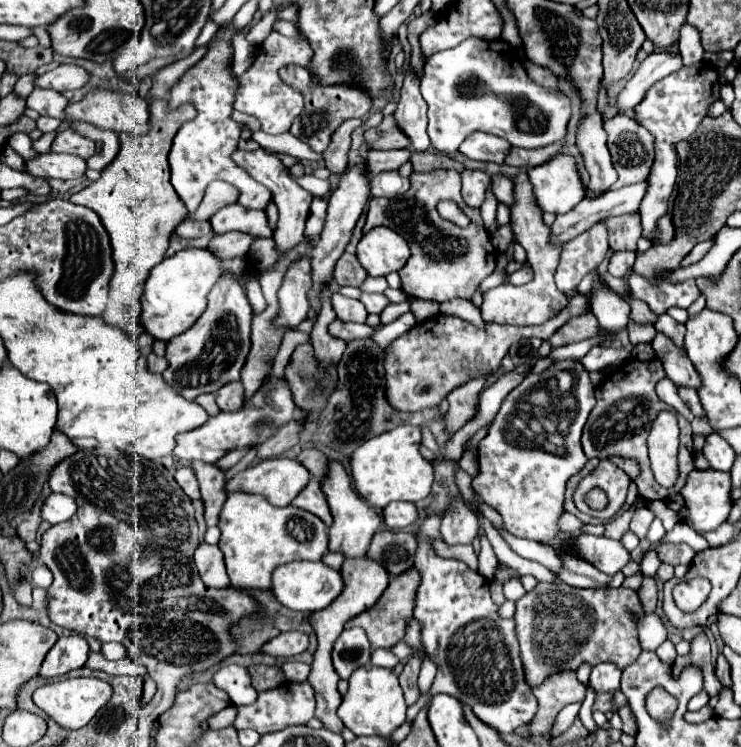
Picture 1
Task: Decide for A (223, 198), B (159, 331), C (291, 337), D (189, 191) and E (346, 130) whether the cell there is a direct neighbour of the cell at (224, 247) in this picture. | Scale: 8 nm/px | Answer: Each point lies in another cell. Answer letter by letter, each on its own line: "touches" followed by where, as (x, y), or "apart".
A: apart
B: touches (220, 257)
C: apart
D: apart
E: apart

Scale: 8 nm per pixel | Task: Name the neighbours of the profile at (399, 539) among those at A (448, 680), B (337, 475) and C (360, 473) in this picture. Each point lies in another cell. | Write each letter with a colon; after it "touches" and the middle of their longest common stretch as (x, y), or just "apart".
A: touches (416, 550)
B: touches (370, 541)
C: apart

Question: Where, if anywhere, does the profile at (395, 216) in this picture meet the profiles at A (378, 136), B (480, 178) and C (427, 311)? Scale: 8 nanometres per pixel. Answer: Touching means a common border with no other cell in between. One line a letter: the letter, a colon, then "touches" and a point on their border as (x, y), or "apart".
A: apart
B: touches (462, 196)
C: touches (425, 299)

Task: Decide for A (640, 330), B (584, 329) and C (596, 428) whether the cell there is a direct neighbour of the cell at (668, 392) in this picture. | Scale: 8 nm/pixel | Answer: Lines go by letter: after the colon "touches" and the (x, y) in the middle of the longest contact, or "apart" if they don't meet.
A: apart
B: apart
C: touches (660, 398)

